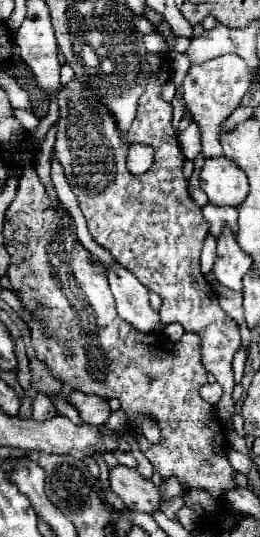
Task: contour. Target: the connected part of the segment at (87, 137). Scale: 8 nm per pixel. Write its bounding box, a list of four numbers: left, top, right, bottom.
[54,55,240,429]

